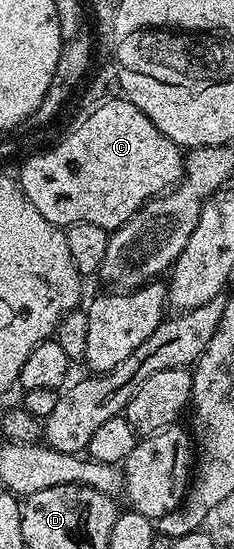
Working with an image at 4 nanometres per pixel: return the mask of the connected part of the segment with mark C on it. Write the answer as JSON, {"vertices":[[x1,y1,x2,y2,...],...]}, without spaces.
{"vertices":[[110,97,107,99,110,100,107,103,100,104,79,127,72,128,55,147,50,147,47,151,42,151,39,155,24,160,22,168,19,169,18,175,16,174,16,182,28,197,28,201,32,201,32,205,36,205,36,209,40,209,40,213,45,219,52,221,63,229,74,223,87,223,88,225,100,225,100,229,104,229,107,233,115,231,120,225,124,225,124,221,128,221,135,215,149,199,171,190,182,178,184,170,183,148,173,143,168,137,164,137,164,133,160,133,160,129,156,129,156,125,152,125,152,121,148,121,148,117,144,117,144,113,140,113,140,109,136,109,136,105,132,105,124,97]]}

